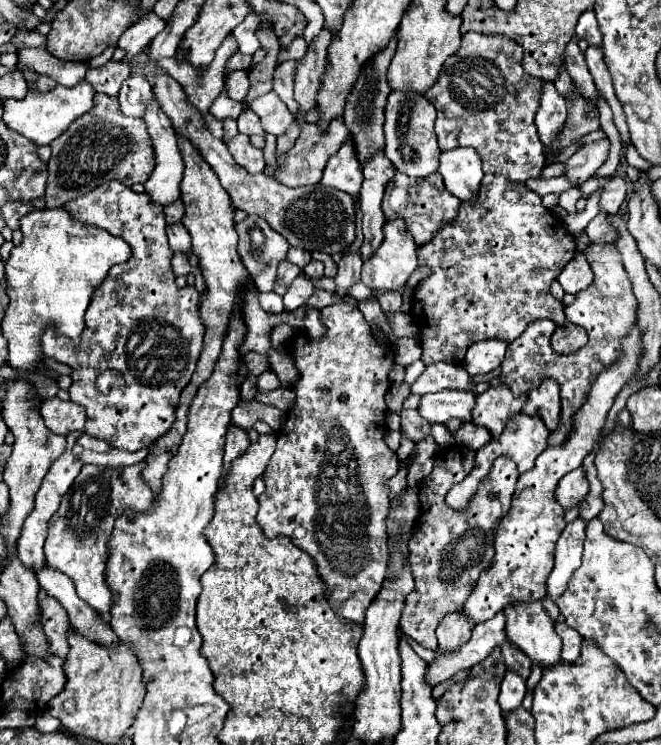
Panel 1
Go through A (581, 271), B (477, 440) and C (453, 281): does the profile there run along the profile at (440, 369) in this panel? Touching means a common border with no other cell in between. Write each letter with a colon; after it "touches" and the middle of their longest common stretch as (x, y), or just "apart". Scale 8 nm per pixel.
A: apart
B: apart
C: touches (445, 362)

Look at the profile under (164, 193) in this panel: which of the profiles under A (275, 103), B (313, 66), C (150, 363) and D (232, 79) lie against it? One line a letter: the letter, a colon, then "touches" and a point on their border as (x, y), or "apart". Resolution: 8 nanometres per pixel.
A: apart
B: apart
C: touches (152, 199)
D: apart

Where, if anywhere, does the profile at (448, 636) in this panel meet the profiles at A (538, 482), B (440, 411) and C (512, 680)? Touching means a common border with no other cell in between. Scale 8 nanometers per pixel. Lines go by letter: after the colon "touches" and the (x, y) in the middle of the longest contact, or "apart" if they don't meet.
A: touches (468, 617)
B: apart
C: apart

